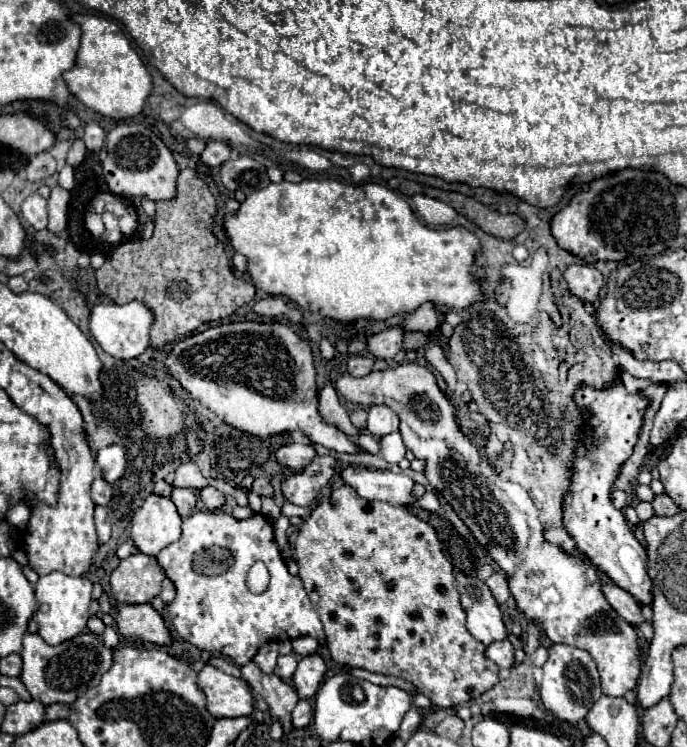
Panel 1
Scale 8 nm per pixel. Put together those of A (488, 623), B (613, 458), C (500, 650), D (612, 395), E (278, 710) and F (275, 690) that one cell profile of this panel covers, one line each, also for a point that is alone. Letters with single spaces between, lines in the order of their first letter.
A
B D
C
E F

